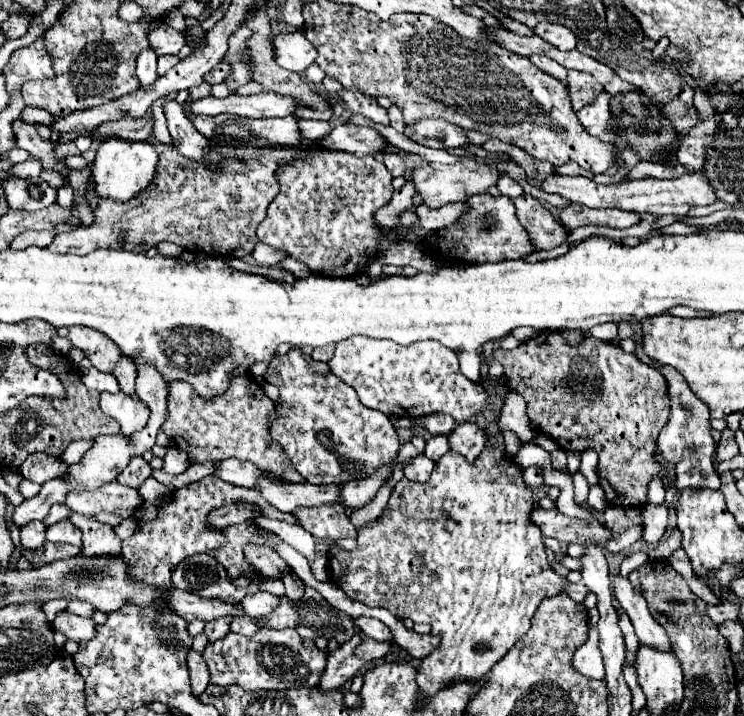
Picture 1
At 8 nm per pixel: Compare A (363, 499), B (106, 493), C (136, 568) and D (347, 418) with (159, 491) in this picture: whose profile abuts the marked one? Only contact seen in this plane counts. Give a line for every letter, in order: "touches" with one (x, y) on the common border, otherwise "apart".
A: apart
B: touches (141, 496)
C: touches (165, 502)
D: apart

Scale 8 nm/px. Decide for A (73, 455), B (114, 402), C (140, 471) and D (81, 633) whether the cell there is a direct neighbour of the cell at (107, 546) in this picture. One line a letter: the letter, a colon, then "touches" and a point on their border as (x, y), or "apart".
A: apart
B: apart
C: apart
D: apart

